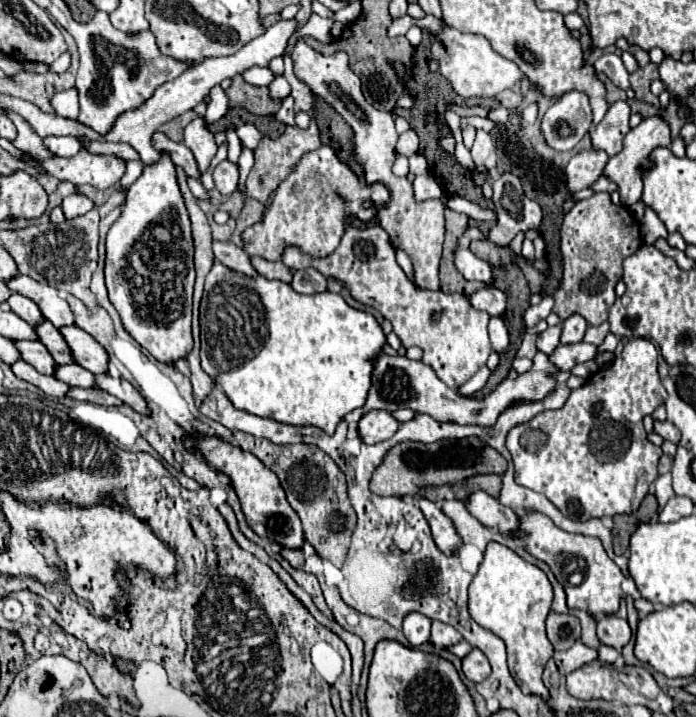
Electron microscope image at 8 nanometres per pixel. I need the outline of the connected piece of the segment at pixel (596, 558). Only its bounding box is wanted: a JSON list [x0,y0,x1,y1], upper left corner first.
[518,511,622,617]

